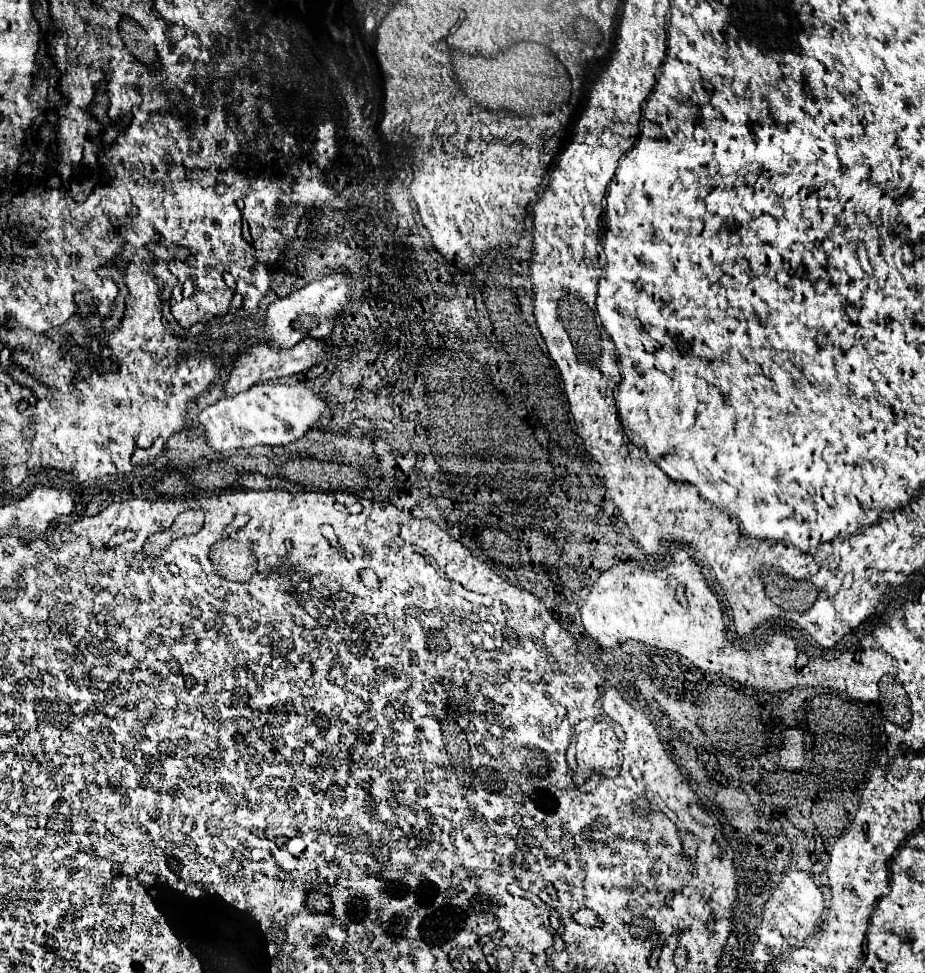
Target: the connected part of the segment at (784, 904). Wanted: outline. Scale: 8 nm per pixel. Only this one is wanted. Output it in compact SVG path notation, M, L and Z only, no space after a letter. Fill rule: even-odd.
M787 871L787 875L783 875L783 883L775 887L775 899L767 903L767 923L779 927L779 935L775 935L775 947L779 949L779 953L805 945L805 941L817 931L821 923L823 907L823 895L819 885L815 883L813 871Z

